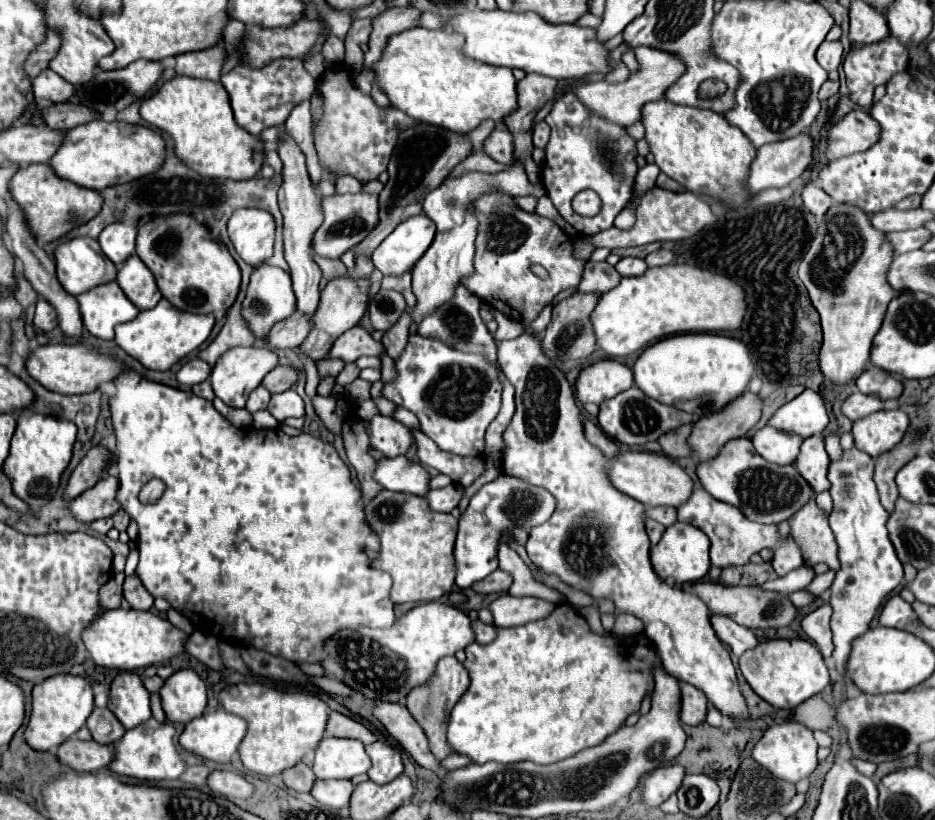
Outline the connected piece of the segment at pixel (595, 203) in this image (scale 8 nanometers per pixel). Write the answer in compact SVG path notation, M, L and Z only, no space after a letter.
M582 190L582 192L578 192L574 196L572 208L578 214L598 214L600 208L602 208L602 204L600 204L600 198L592 190Z

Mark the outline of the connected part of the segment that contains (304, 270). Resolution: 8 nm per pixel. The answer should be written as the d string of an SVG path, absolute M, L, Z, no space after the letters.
M282 136L280 144L278 144L278 154L284 162L284 170L282 170L282 186L278 192L278 204L280 204L280 212L284 216L284 256L286 262L290 266L290 276L292 276L292 288L296 292L296 310L312 316L316 312L316 306L320 302L320 268L316 266L316 262L312 260L312 236L316 232L316 228L322 224L322 212L320 212L320 200L314 194L314 186L312 180L306 172L306 164L304 164L304 154L298 148L298 144L290 138L290 136Z

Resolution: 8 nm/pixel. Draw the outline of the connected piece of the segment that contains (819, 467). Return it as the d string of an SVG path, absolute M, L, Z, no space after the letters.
M820 434L806 438L796 458L796 468L810 482L814 492L822 492L830 488L830 482L826 478L828 464L830 460L824 450L824 438Z

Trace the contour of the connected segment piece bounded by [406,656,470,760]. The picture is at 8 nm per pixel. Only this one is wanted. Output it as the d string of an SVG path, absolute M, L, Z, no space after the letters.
M448 656L438 662L436 672L428 680L428 684L420 684L420 686L412 688L406 696L406 708L414 716L414 720L422 726L422 730L426 732L430 750L436 756L436 760L444 760L450 754L450 746L446 742L448 716L450 716L454 704L460 700L460 696L468 690L468 684L470 684L470 676L468 676L466 668L462 666L462 662L458 662L454 656Z

